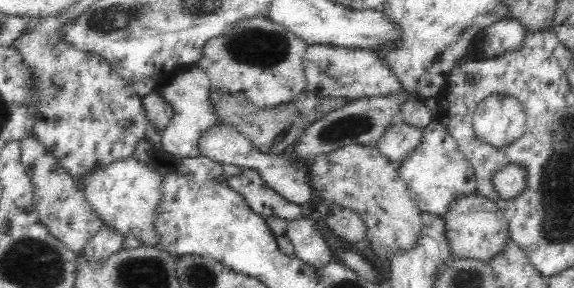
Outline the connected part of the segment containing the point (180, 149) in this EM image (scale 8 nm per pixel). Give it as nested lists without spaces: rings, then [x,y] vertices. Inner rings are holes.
[[[190,66],[179,71],[178,75],[170,79],[163,88],[158,92],[160,98],[166,104],[170,104],[170,108],[174,111],[170,123],[161,133],[162,148],[176,158],[197,158],[200,133],[220,124],[216,109],[210,100],[212,90],[208,75],[201,68]]]

